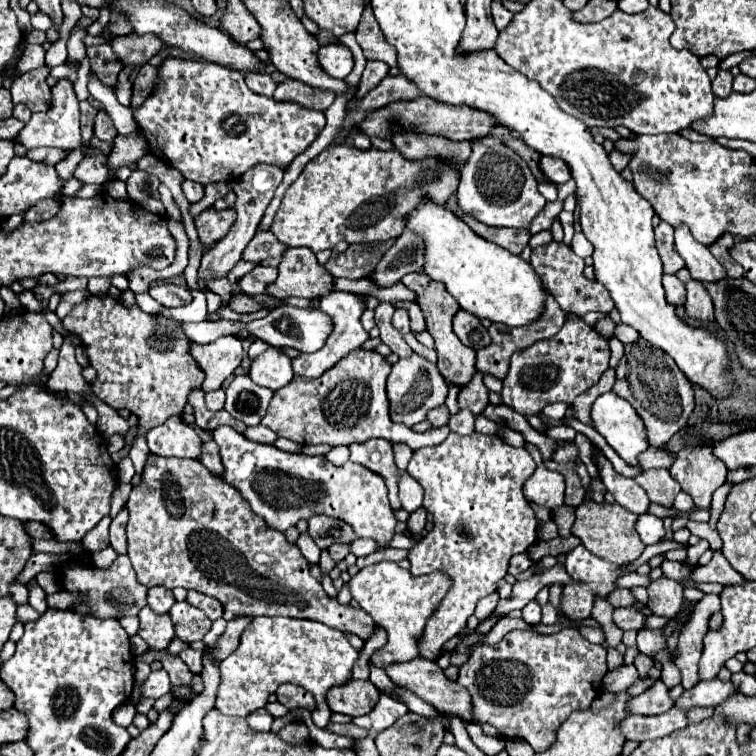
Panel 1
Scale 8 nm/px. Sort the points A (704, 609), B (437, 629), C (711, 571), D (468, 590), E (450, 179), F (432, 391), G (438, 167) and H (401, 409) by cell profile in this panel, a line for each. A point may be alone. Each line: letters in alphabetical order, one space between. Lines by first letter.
A
B D
C
E G
F H

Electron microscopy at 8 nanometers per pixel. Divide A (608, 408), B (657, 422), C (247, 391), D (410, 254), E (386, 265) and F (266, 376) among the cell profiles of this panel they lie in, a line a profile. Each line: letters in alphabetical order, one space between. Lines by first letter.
A
B
C
D E
F

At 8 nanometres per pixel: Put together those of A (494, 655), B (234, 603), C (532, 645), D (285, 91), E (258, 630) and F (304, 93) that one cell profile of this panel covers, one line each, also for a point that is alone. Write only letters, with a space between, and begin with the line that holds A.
A C
B
D F
E

